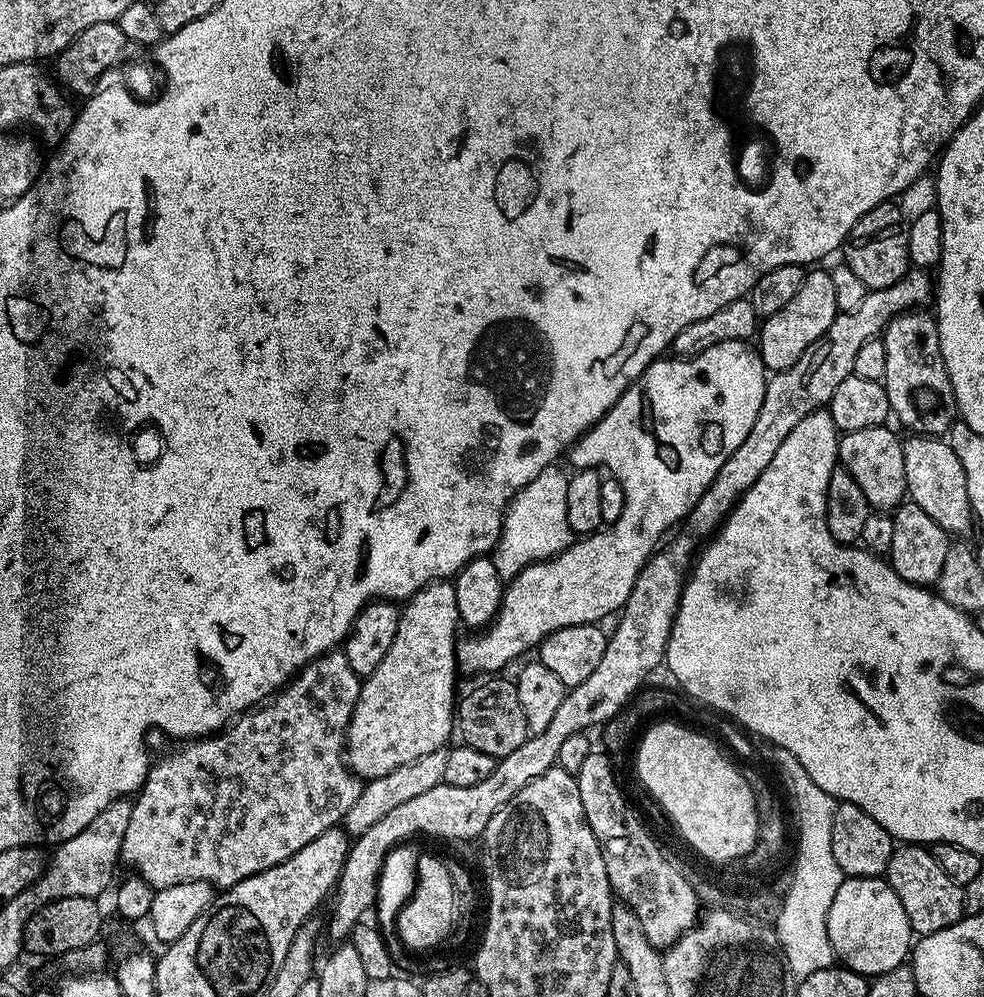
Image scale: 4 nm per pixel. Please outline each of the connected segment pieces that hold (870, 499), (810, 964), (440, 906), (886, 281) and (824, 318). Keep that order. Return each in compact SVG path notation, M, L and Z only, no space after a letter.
M888 426L843 433L838 440L838 460L842 467L854 474L854 482L862 486L862 494L866 494L866 502L873 509L900 507L908 490L904 446L901 437L896 437Z
M777 751L776 764L784 771L784 780L788 783L788 792L792 795L792 808L796 811L796 865L792 868L792 881L788 884L788 893L783 893L780 913L774 921L774 931L780 939L780 949L788 963L793 977L803 978L814 974L816 970L833 967L834 957L830 938L826 934L826 918L830 914L830 902L838 894L838 886L846 879L844 872L834 859L831 845L834 827L834 810L838 801L806 770L794 754Z
M420 854L417 858L416 884L412 896L404 904L396 918L396 932L406 949L432 948L449 939L456 922L453 909L453 887L447 859Z
M885 202L876 208L871 208L866 214L862 214L862 218L858 218L858 222L850 230L847 240L842 245L842 253L844 252L842 260L850 266L850 270L854 270L854 274L858 274L858 278L862 278L862 282L868 289L894 286L894 282L901 280L910 271L908 263L909 223L910 221L904 217L900 207L895 203Z
M816 270L805 271L804 281L798 289L798 294L794 294L794 298L790 298L790 302L786 302L786 306L782 306L778 314L767 317L759 325L758 351L769 373L775 374L794 366L794 362L802 358L805 350L814 342L818 342L818 338L822 338L826 330L830 330L830 322L834 322L837 310L834 302L832 273L828 270L825 272L812 271Z

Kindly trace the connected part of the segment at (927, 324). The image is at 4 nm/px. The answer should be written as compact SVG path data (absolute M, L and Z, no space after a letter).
M913 310L896 316L882 333L886 346L886 374L883 386L892 407L891 415L900 419L909 433L940 438L957 419L956 399L938 342L936 317L928 310Z

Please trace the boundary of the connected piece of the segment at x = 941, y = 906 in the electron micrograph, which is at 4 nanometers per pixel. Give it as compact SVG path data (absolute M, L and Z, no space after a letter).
M907 842L893 847L886 879L894 894L898 894L898 902L902 902L902 910L906 910L906 918L910 918L910 926L917 937L946 930L966 915L963 887L950 882L950 877L934 862L927 847Z

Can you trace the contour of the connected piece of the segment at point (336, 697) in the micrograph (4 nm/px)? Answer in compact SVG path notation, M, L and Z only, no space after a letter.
M333 650L324 653L323 656L319 656L317 660L311 660L304 668L300 669L279 692L275 693L271 697L270 702L265 702L247 712L243 716L232 721L231 724L227 725L223 730L211 735L202 736L195 740L190 740L181 743L176 746L173 752L168 752L160 761L153 763L148 769L148 776L144 780L144 787L139 792L135 793L134 803L132 806L132 813L130 814L130 827L126 829L126 838L122 838L122 850L120 851L121 861L126 865L129 864L131 871L142 877L146 882L150 882L150 886L154 889L165 888L166 886L178 886L178 882L206 882L211 884L213 889L223 890L226 888L232 888L238 882L242 882L246 878L250 878L254 874L258 874L262 870L270 870L274 866L278 866L282 862L286 862L286 858L290 858L294 854L298 854L298 850L302 850L302 846L306 846L310 842L314 842L314 838L321 836L326 830L337 827L343 821L344 816L350 810L350 806L354 806L354 802L358 802L358 798L362 794L364 784L362 783L359 776L352 771L348 766L346 759L346 745L348 743L348 727L350 726L350 720L354 714L354 708L360 697L360 686L362 683L362 677L358 674L354 674L354 669L351 668L350 662L346 662L346 654L343 650Z

